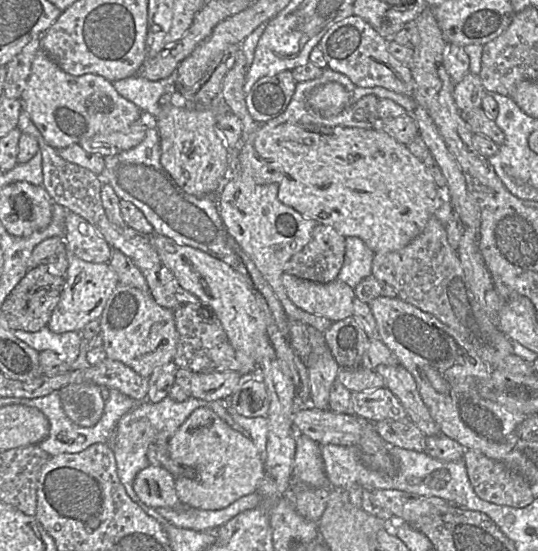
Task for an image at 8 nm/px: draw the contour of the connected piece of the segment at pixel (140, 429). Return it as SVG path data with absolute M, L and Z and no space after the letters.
M166 396L158 403L151 403L147 400L139 402L130 412L121 418L111 440L110 446L116 460L117 474L127 494L146 514L154 518L162 526L169 522L161 517L154 508L140 501L133 489L134 479L141 470L150 464L147 457L149 447L151 445L168 443L180 426L199 407L212 409L220 418L226 420L226 423L233 429L246 435L246 432L232 421L235 413L231 412L223 401L207 402L205 400L190 398L183 402L176 402L169 396Z

